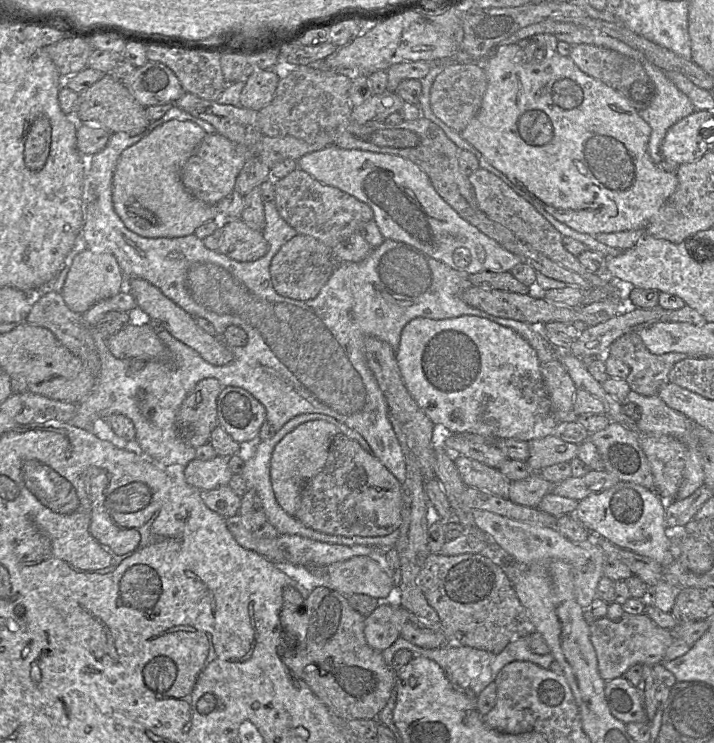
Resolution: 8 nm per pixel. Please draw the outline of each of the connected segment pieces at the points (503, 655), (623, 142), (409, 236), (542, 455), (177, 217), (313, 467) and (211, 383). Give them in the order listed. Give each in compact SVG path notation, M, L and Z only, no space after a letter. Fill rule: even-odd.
M401 636L387 649L382 651L382 656L386 664L390 665L393 662L394 655L401 649L410 650L416 656L427 657L436 662L445 672L451 684L459 686L465 695L478 695L487 685L494 682L498 672L507 664L513 661L528 661L532 662L544 669L549 669L553 662L553 656L549 654L535 654L529 646L530 636L515 637L508 645L498 654L466 647L458 644L449 644L437 649L428 649L416 646Z
M531 42L513 43L496 47L482 61L481 64L487 76L487 89L480 110L459 134L481 152L494 168L505 174L516 187L520 188L536 204L558 221L577 232L595 236L599 233L646 229L650 220L674 193L678 185L678 178L675 172L665 172L650 158L648 152L648 142L651 135L650 125L644 121L638 111L629 104L627 99L617 89L585 74L569 56L562 56L555 52L549 59L537 62L535 61L537 57L535 48L536 44Z
M330 145L300 157L297 166L319 182L336 187L366 203L373 210L373 220L385 239L407 243L430 257L467 274L480 271L510 271L524 262L521 257L503 248L463 219L435 190L428 175L415 163L399 155L357 149L342 149Z
M554 434L528 441L529 457L526 460L533 472L577 457L579 444L562 440Z
M171 119L121 153L112 178L112 202L114 211L127 229L145 238L175 238L194 234L207 221L220 220L216 205L196 199L181 182L183 165L206 134L194 122Z
M308 421L286 434L275 446L270 460L270 479L275 498L287 514L296 514L304 484L322 470L330 444L338 433L341 432L337 427L326 421Z
M206 378L187 394L175 419L175 434L182 443L197 448L209 442L211 432L218 426L217 398L222 388L217 379Z

